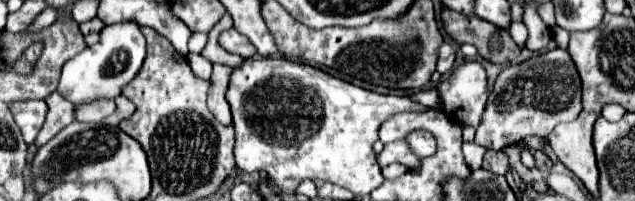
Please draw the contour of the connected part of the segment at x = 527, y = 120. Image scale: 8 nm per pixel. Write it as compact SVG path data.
M556 48L504 68L496 78L492 92L488 94L486 110L474 142L484 148L502 150L526 136L548 136L556 124L578 118L582 110L580 88L580 76L568 50Z

